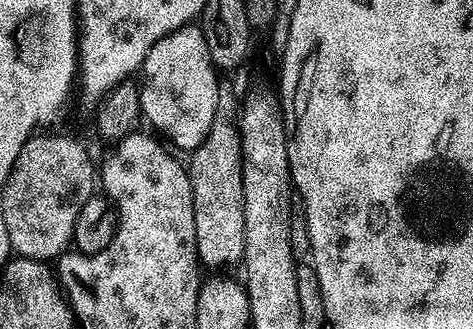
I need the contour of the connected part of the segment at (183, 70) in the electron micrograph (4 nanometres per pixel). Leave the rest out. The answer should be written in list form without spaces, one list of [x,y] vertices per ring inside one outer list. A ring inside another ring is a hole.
[[[187,24],[173,34],[167,34],[154,43],[146,61],[141,68],[141,78],[139,96],[141,97],[141,107],[144,120],[147,120],[156,128],[158,134],[163,133],[173,144],[189,153],[201,144],[209,135],[212,129],[213,119],[216,117],[216,109],[219,107],[219,88],[218,70],[212,59],[209,57],[209,49],[205,42],[204,33],[198,24]]]

